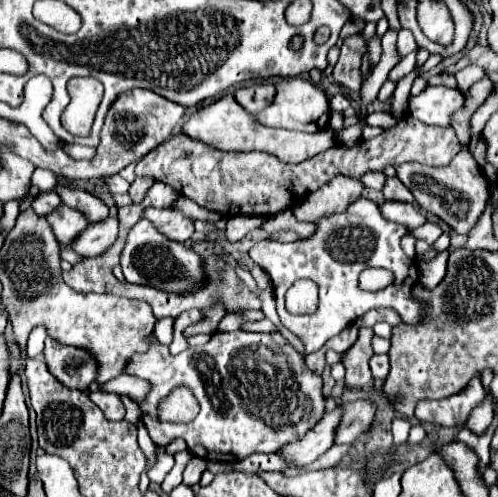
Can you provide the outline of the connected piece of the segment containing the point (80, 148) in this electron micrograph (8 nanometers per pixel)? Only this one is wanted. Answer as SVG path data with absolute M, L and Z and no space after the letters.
M63 145L63 151L67 155L71 155L73 159L91 159L95 155L93 147L85 147L85 145Z

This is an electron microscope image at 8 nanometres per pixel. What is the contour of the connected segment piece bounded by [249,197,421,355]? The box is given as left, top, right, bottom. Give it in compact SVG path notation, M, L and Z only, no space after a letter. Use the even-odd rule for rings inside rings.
M359 197L347 211L325 215L315 221L315 233L293 241L281 243L273 239L263 239L249 249L249 257L269 275L273 283L273 293L277 301L277 313L281 325L295 333L303 345L305 353L315 353L323 347L327 339L341 333L345 327L355 323L357 317L365 315L375 307L395 309L405 323L421 321L421 305L411 297L411 287L417 281L415 261L407 259L401 249L401 239L407 235L407 227L399 223L385 221L379 213L377 203ZM367 267L389 269L395 279L383 291L367 293L357 285L357 277ZM297 279L311 279L319 287L319 309L313 315L291 315L285 309L285 291Z

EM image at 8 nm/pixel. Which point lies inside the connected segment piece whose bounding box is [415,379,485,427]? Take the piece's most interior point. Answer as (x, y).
(453, 410)

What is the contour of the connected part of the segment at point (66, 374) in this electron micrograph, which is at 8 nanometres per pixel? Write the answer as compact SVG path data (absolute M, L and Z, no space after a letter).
M47 337L43 357L51 375L71 389L87 389L89 383L95 381L95 361L91 355L85 355L85 351L61 345Z

